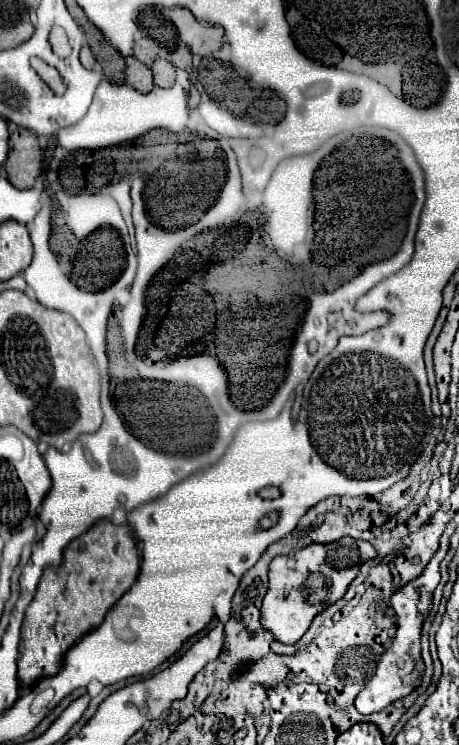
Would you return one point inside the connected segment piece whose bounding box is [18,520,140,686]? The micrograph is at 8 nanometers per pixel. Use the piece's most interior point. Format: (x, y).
(98, 567)

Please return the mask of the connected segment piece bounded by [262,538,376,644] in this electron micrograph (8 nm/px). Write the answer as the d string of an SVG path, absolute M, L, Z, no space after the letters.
M340 538L332 544L312 544L304 550L274 558L270 562L270 584L262 604L262 626L282 644L296 644L310 628L314 616L338 602L346 594L350 582L358 576L360 566L374 556L368 542Z

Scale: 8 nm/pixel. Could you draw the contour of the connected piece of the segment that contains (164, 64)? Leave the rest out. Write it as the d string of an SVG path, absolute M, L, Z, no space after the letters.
M158 58L158 60L152 64L152 74L154 74L154 84L156 84L156 86L160 86L160 88L170 88L170 86L174 86L176 68L174 68L168 60Z

